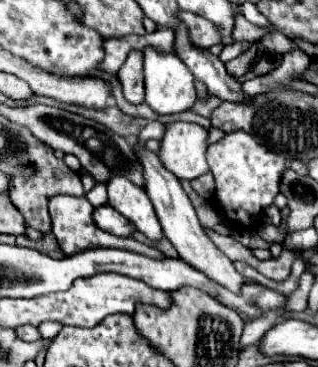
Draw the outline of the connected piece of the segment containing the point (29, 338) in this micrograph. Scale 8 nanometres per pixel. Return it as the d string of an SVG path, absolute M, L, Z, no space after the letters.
M21 326L21 328L17 328L17 336L21 340L25 340L25 342L37 342L37 340L41 340L41 334L39 334L37 326Z

